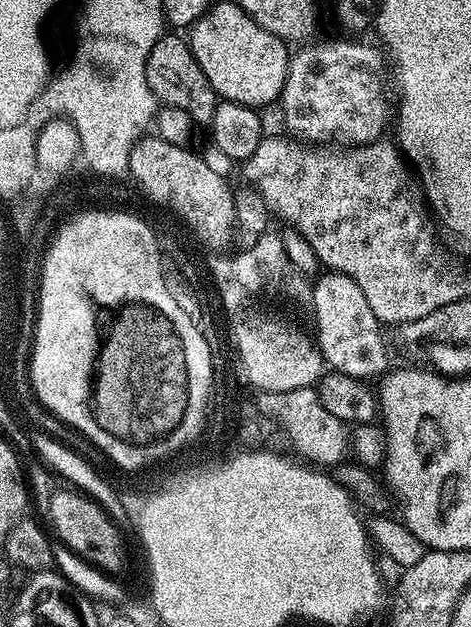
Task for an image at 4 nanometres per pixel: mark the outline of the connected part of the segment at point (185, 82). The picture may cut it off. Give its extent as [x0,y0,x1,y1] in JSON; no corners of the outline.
[146,32,219,125]

